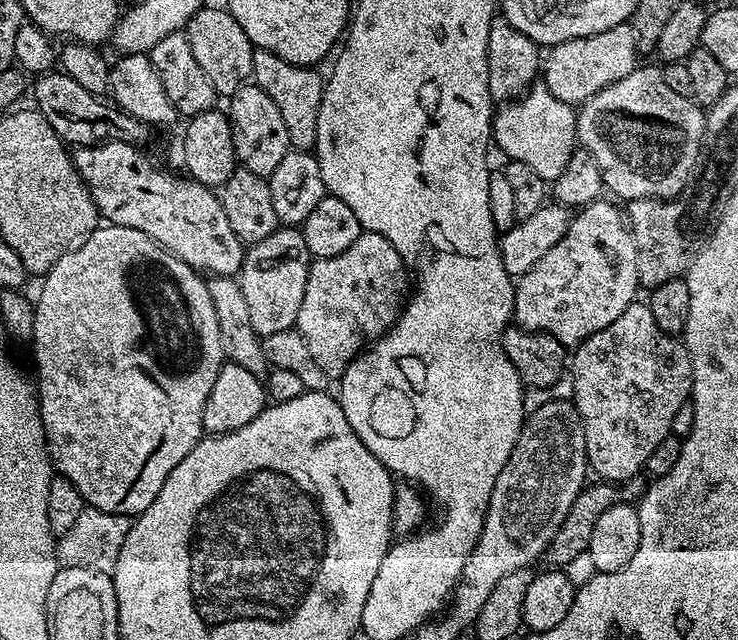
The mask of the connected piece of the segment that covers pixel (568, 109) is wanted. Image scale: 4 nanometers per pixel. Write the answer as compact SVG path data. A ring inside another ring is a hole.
M542 82L532 85L527 94L515 104L509 105L504 112L500 111L492 121L492 134L494 144L505 152L508 160L526 162L526 166L531 166L546 182L557 180L566 170L572 158L572 153L578 148L578 112L573 105L562 102L550 94L550 90Z

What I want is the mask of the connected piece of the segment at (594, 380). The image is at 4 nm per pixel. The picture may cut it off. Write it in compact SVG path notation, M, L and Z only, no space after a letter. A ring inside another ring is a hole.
M633 302L629 308L622 310L622 314L618 314L618 318L614 318L614 322L610 322L610 326L606 326L602 330L598 330L598 334L590 334L590 338L586 338L581 344L575 345L573 354L570 356L570 376L572 372L572 394L570 400L575 404L578 414L580 415L580 427L584 429L584 454L586 464L594 473L597 472L601 481L621 482L639 476L648 467L648 459L650 454L654 454L654 450L658 450L658 442L662 442L662 438L666 438L672 431L672 423L678 414L681 406L689 403L690 393L692 391L692 363L688 357L688 349L684 346L683 339L671 336L666 330L662 330L662 326L658 326L658 322L654 322L654 314L650 314L647 303Z

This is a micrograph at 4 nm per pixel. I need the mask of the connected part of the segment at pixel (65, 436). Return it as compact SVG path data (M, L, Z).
M114 224L111 226L98 226L94 229L71 255L63 260L59 260L49 270L48 275L43 277L41 284L44 285L40 288L40 297L35 297L34 300L36 317L34 318L31 343L33 345L36 344L36 376L40 379L40 388L38 384L38 403L40 406L40 421L44 424L44 442L48 445L48 454L52 457L55 471L70 482L74 482L74 486L78 486L78 494L82 494L87 507L135 518L146 510L146 506L150 506L154 502L154 498L158 498L158 490L162 490L166 478L170 478L170 470L174 470L174 466L178 466L178 462L182 462L182 458L186 458L186 454L190 454L194 450L196 443L205 435L202 410L206 410L206 398L210 398L210 390L214 390L214 381L217 380L222 366L226 363L224 347L222 346L222 334L220 333L220 326L218 324L218 314L214 308L214 302L210 298L210 290L208 289L205 277L197 269L190 267L186 262L178 259L173 252L167 252L165 248L161 248L159 244L155 244L146 234L142 234L133 228L124 228L121 224Z

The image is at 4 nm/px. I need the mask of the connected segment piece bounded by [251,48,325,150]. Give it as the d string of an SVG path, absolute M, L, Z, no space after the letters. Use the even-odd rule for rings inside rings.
M256 48L252 53L251 79L270 98L274 98L274 106L282 113L282 122L286 126L288 143L296 150L312 150L316 147L318 134L318 110L324 97L325 81L316 73L317 69L302 64L291 64L278 54L268 52L265 48Z

